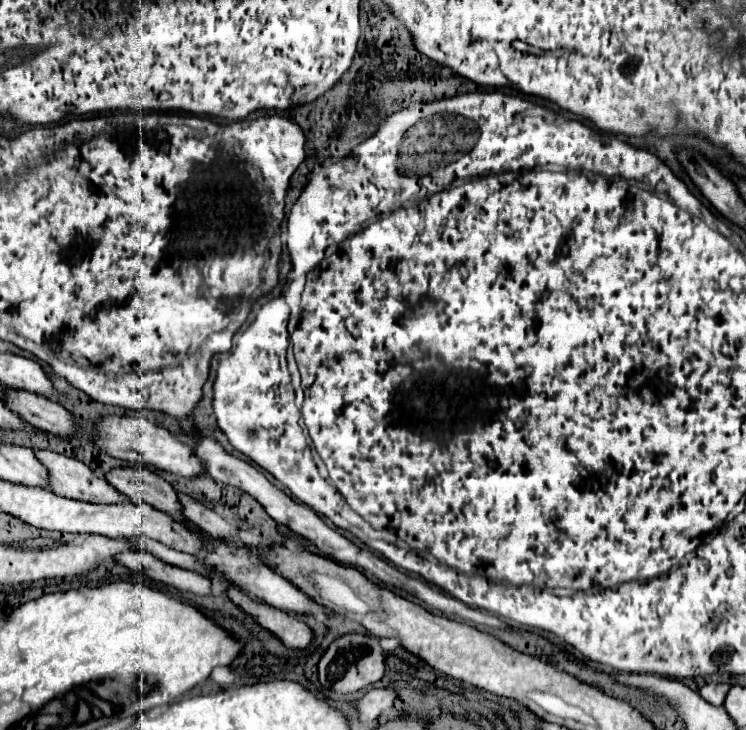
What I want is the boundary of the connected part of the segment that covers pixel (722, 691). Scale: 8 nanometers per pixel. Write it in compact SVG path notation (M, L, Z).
M706 684L700 688L700 696L714 706L722 706L728 690L730 690L728 684Z

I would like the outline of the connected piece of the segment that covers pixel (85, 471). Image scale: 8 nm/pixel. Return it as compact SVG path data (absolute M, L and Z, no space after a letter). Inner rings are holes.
M36 450L40 462L52 476L52 492L64 498L92 502L92 504L120 504L122 494L108 484L106 478L98 476L86 464L76 458L68 458L50 450Z

